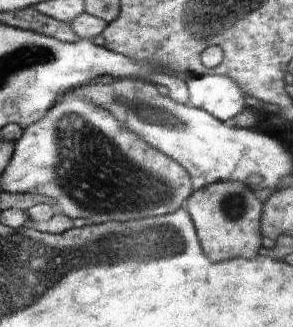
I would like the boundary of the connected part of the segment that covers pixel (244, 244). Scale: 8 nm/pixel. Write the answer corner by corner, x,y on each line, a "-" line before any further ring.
238,181
213,183
197,192
191,200
185,202
187,212
197,228
198,240
203,244
203,252
211,256
211,260
227,260
227,258
255,258
261,246
259,220
261,202
251,192
251,188

